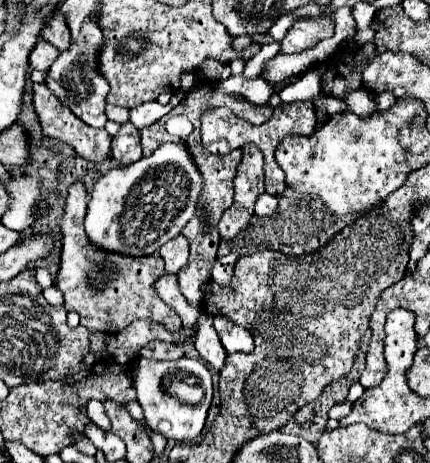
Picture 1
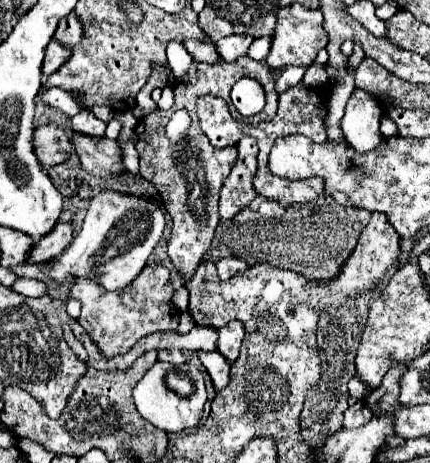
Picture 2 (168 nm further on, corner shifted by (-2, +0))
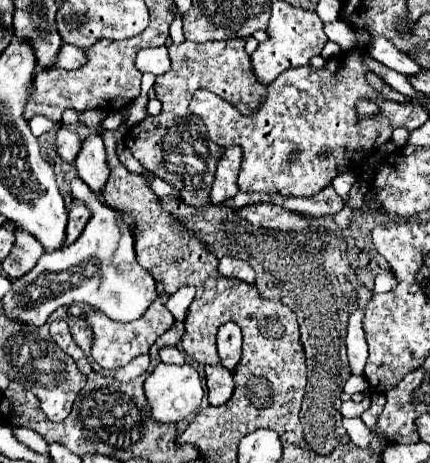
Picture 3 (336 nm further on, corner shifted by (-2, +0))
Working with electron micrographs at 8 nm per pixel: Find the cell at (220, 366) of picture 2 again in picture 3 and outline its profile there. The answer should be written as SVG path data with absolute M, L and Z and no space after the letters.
M206 366L206 386L208 386L208 402L210 406L222 406L230 400L234 392L232 372L224 366Z

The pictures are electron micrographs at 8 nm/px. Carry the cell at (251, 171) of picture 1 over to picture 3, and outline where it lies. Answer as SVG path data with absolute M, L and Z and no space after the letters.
M238 146L226 148L222 158L218 160L218 168L216 168L212 190L210 190L210 200L214 204L222 204L226 198L232 198L238 192L236 178L238 178L240 162L242 162L242 156Z

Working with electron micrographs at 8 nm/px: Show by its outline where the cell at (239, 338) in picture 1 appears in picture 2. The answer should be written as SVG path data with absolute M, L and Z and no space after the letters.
M238 320L230 322L224 328L218 328L218 352L230 362L234 362L238 358L242 338L244 338L244 326Z

